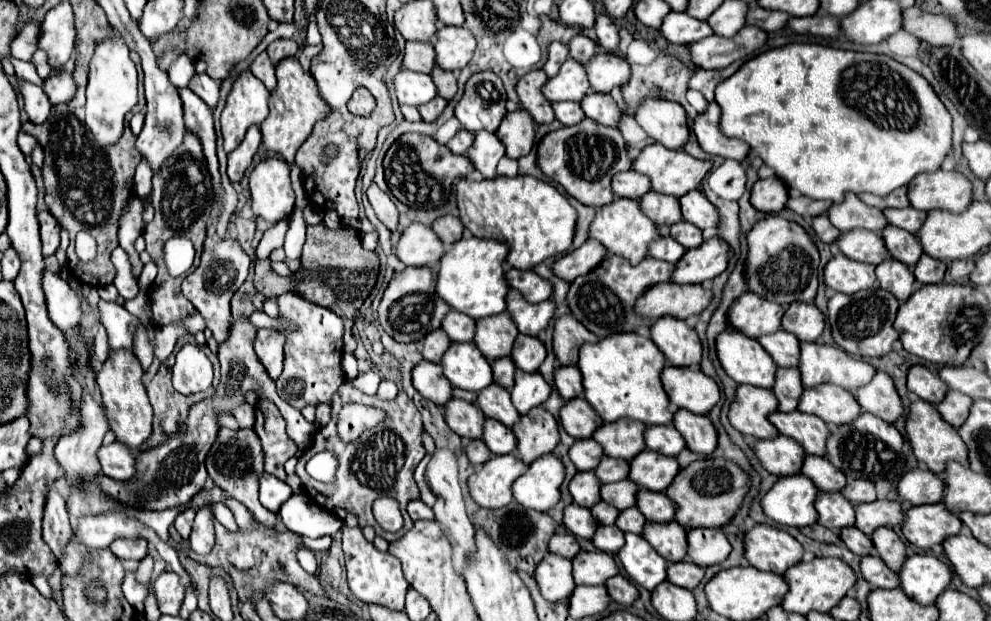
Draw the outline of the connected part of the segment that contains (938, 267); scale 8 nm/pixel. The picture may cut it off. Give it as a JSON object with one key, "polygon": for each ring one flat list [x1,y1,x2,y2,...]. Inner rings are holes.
{"polygon":[[923,254,917,266,913,268,913,274,921,284,941,284,945,274,945,264,941,260,933,260,927,254]]}

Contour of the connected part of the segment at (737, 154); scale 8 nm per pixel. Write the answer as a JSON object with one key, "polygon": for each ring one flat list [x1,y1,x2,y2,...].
{"polygon":[[711,102,707,110,693,120,693,132,697,136,699,146,707,154,717,154,741,162,749,154,749,146,741,140,729,140,721,136,717,130,717,122,719,122,719,106]]}

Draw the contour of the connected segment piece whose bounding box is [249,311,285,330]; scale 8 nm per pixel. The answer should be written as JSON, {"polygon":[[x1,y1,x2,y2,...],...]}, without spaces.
{"polygon":[[254,311,249,317,250,322,258,329,261,328,281,328,281,324,285,324,281,318,275,318,271,320,269,316,265,316,265,313]]}

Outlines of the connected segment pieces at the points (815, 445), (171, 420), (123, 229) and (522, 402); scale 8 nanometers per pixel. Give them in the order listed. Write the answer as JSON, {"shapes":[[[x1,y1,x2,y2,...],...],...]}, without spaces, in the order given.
{"shapes":[[[799,410,793,412,771,412,769,422,779,430,779,434,793,438,805,454,825,454,825,434,829,434,827,424,819,416,803,414]],[[181,338,181,342,177,342,171,356,161,364,159,372,155,374,155,384,147,386,147,394,149,394,149,402,153,406,155,418,161,422,161,428,165,434,173,434,179,430,179,424,185,420,185,414,189,410,189,406,193,406,199,400,212,397,220,382,220,363,217,354,213,354,209,347,205,344,202,350,207,354,212,361,214,369,214,379,211,389,199,393,199,396,183,396,179,394,173,386,171,386,171,366,175,364,175,355,187,344,187,338]],[[131,200,127,206,127,212,119,218,119,246,129,254,133,264,133,274,139,276,141,272,141,260,139,254,133,250,135,238,143,234,143,200]],[[515,370,515,386,511,390,513,406,517,406,519,414,527,414,531,408,541,406,551,394,551,386,543,380,539,372,527,374,523,370]]]}

